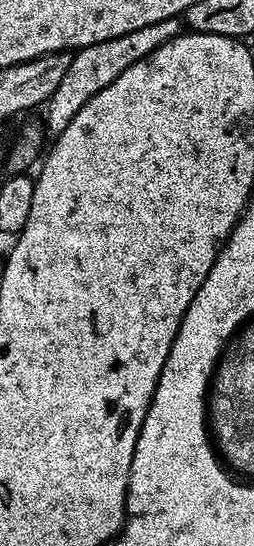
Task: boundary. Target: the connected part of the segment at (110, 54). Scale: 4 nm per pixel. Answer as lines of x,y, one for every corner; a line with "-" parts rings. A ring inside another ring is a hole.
171,17
170,19
162,19
161,23
152,23
147,27
130,31
129,34
120,35
115,39
102,40
100,43
94,43
90,47
77,50
72,56
65,78
61,80
61,85
48,101
45,110
47,112
46,123
44,122
45,130
54,137
60,135
66,127
77,120
82,107
98,91
102,91
103,87
108,87
114,79
120,77
122,71
126,71
127,67
152,53
162,43
179,36
181,31
181,20
177,17

